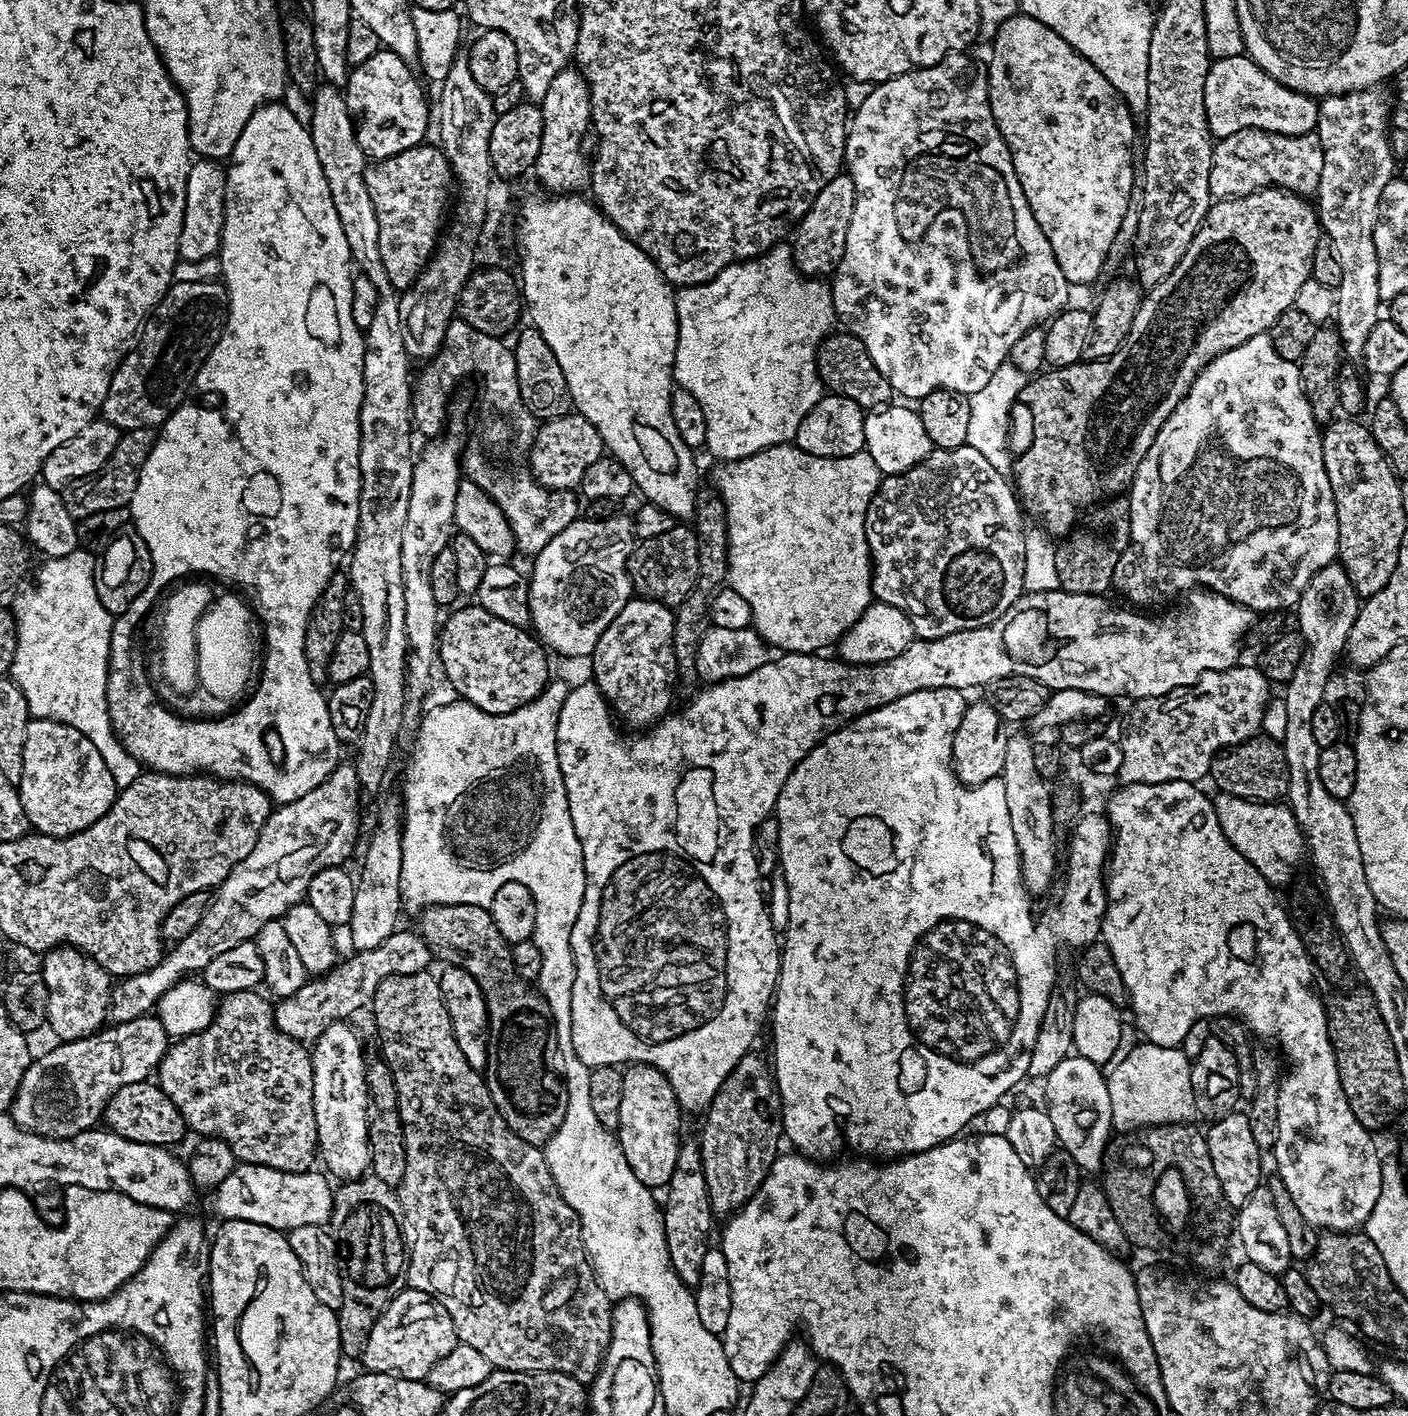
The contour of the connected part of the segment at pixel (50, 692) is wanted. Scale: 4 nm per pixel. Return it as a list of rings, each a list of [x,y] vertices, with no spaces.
[[[84,551],[71,552],[66,554],[66,558],[45,559],[44,565],[37,570],[36,577],[34,572],[31,579],[15,593],[16,601],[10,605],[10,611],[16,620],[16,654],[10,669],[10,679],[22,690],[31,719],[57,720],[74,726],[74,730],[82,730],[82,734],[86,734],[86,738],[90,738],[90,742],[98,746],[98,754],[102,754],[106,770],[110,770],[117,789],[122,789],[139,778],[142,765],[122,747],[120,739],[116,736],[116,729],[110,722],[108,668],[112,654],[114,617],[108,613],[106,606],[102,606],[98,598],[97,557],[92,557]]]

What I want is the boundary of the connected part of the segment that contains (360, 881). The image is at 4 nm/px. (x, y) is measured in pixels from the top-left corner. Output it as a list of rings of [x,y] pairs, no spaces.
[[[396,803],[387,806],[368,842],[364,862],[360,876],[357,877],[354,896],[354,911],[351,914],[351,922],[348,925],[350,940],[356,952],[370,951],[384,943],[390,935],[397,930],[398,916],[402,914],[401,902],[401,872],[402,872],[402,846],[401,834],[403,832],[402,810]]]

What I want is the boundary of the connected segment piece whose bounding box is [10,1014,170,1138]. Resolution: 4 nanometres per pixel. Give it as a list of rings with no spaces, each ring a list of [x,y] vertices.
[[[145,1014],[117,1023],[115,1027],[112,1036],[97,1034],[81,1040],[66,1040],[57,1043],[57,1048],[50,1049],[45,1056],[37,1055],[26,1070],[20,1089],[16,1091],[16,1099],[12,1102],[10,1115],[14,1123],[43,1136],[70,1138],[74,1134],[97,1127],[98,1121],[103,1117],[104,1108],[118,1090],[130,1083],[147,1081],[159,1069],[160,1060],[170,1047],[170,1037],[162,1026],[160,1017]]]

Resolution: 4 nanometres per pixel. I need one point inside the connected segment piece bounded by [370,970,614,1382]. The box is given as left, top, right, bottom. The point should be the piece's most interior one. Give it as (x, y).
(491, 1236)

